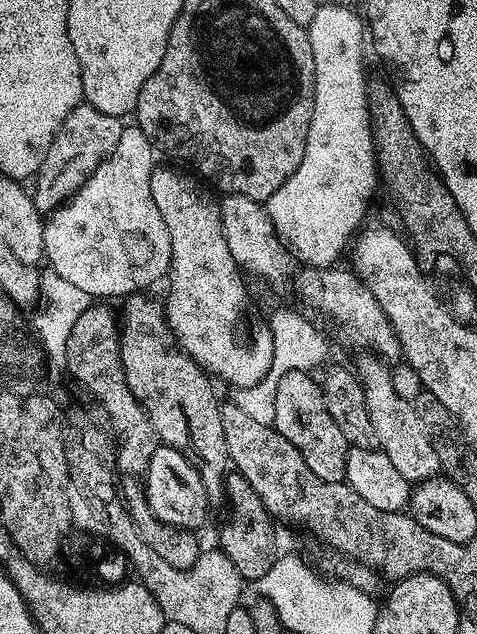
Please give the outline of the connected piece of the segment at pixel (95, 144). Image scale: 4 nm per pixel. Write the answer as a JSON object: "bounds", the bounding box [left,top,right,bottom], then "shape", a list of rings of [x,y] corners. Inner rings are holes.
{"bounds":[31,103,125,215],"shape":[[[82,103],[73,109],[63,119],[32,182],[31,196],[37,210],[48,215],[80,191],[81,184],[115,151],[115,143],[119,143],[119,135],[123,135],[125,128],[122,118],[103,115],[103,111],[95,111],[90,105]]]}

